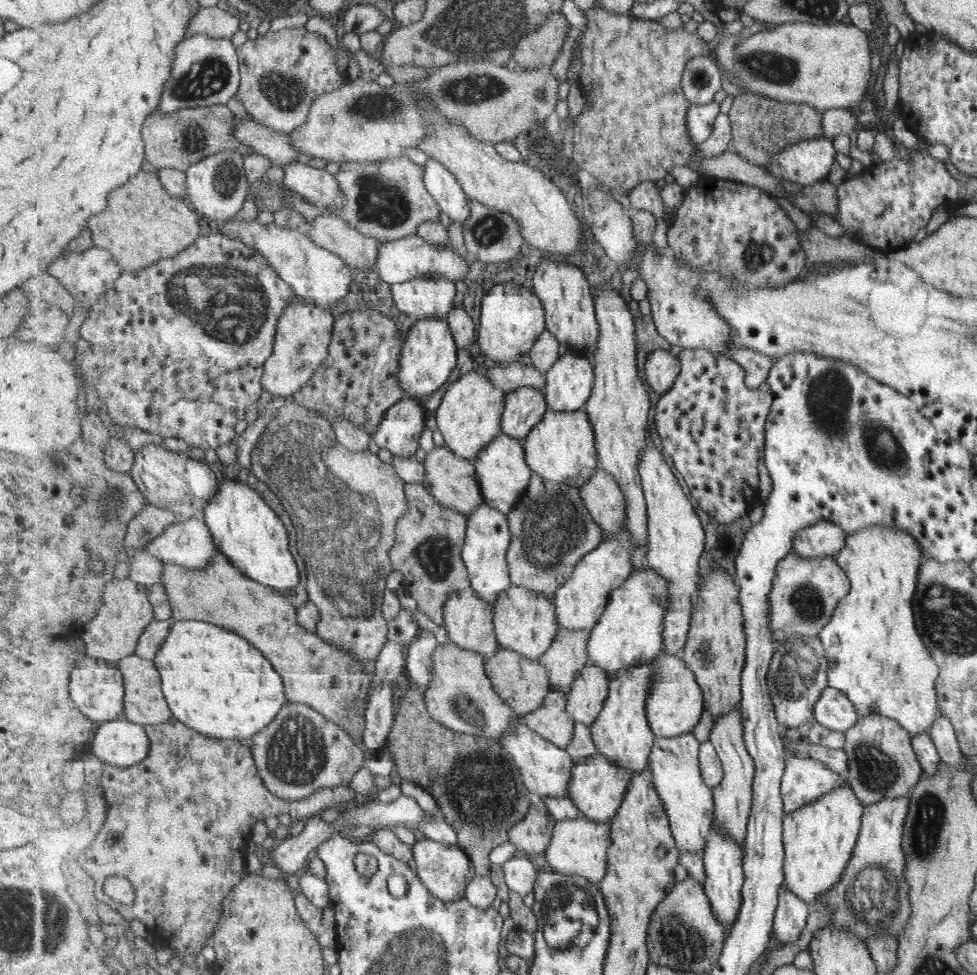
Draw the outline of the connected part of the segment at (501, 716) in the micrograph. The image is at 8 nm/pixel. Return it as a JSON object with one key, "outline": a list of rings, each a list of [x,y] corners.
{"outline":[[[449,641],[439,644],[433,654],[433,675],[429,688],[424,691],[424,702],[432,718],[453,731],[501,739],[509,728],[524,718],[494,689],[493,681],[485,670],[485,656],[462,649]]]}

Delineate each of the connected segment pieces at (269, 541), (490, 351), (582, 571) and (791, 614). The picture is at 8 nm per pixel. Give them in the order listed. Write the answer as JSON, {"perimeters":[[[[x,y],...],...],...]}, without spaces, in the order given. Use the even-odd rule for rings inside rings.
{"perimeters":[[[[233,476],[229,480],[220,483],[220,488],[213,495],[209,504],[205,507],[202,516],[203,521],[212,531],[217,548],[229,557],[229,560],[246,575],[261,584],[273,587],[274,590],[282,590],[285,595],[290,596],[289,591],[293,586],[299,584],[299,568],[295,564],[295,558],[289,550],[289,532],[283,524],[283,520],[277,516],[277,512],[259,496],[252,485],[241,481]]],[[[521,282],[501,283],[491,288],[481,299],[477,340],[481,352],[498,363],[517,361],[522,355],[529,354],[546,329],[544,303],[534,293],[533,287],[526,282],[525,286]]],[[[621,529],[621,533],[611,535],[609,539],[604,539],[601,544],[593,550],[593,552],[585,555],[581,562],[573,571],[572,577],[556,592],[554,600],[557,606],[557,618],[560,619],[560,626],[562,631],[587,629],[591,631],[597,625],[601,615],[605,612],[612,592],[623,585],[635,571],[633,568],[633,552],[635,552],[635,543],[633,543],[633,536],[629,529]]],[[[797,552],[789,553],[777,566],[777,576],[769,594],[769,629],[773,629],[776,644],[783,645],[793,635],[820,637],[842,598],[845,598],[851,589],[852,582],[845,570],[839,566],[835,556],[803,558]]]]}

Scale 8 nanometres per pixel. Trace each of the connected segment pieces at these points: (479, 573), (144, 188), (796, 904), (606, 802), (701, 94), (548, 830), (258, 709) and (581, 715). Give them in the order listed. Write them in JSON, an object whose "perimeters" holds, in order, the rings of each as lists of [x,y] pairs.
{"perimeters":[[[[487,502],[468,515],[468,529],[462,557],[472,579],[471,590],[478,598],[494,604],[500,594],[512,586],[508,563],[508,550],[511,545],[512,530],[508,523],[508,515]]],[[[140,171],[127,184],[113,190],[109,206],[89,220],[94,244],[110,250],[123,271],[143,270],[155,262],[173,258],[200,237],[200,211],[188,201],[172,197],[157,173]]],[[[784,888],[780,892],[780,904],[774,918],[772,930],[776,940],[781,945],[796,942],[808,925],[811,906]]],[[[597,753],[586,762],[579,762],[573,770],[571,782],[569,782],[569,797],[579,807],[582,816],[596,822],[611,822],[616,817],[624,802],[625,794],[636,772],[617,765],[607,755]]],[[[693,57],[684,74],[684,92],[691,103],[709,104],[721,90],[722,72],[711,57]]],[[[535,798],[524,821],[510,830],[510,841],[519,851],[539,858],[550,846],[556,824],[543,798]]],[[[176,621],[154,662],[161,673],[162,690],[175,718],[206,737],[250,743],[288,704],[284,679],[272,662],[248,639],[229,628],[203,621]]],[[[587,664],[571,684],[567,696],[567,712],[577,723],[589,726],[600,717],[610,693],[611,676],[599,665]]]]}

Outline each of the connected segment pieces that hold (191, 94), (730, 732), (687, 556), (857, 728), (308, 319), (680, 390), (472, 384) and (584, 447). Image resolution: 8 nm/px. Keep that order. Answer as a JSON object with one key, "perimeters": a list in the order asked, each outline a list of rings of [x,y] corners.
{"perimeters":[[[[195,33],[177,46],[171,78],[165,84],[158,110],[172,113],[181,109],[227,104],[240,89],[240,64],[232,39]]],[[[741,707],[717,718],[714,722],[710,741],[715,745],[724,766],[723,780],[714,788],[715,820],[717,825],[724,830],[724,834],[731,836],[742,848],[746,848],[748,823],[752,815],[753,795],[755,795],[753,794],[753,779],[756,776],[757,764],[745,744],[745,724]]],[[[649,441],[641,449],[640,475],[648,502],[649,516],[649,552],[648,566],[669,581],[670,608],[665,610],[664,652],[672,655],[685,648],[689,640],[692,621],[693,594],[700,589],[699,560],[705,550],[705,530],[703,522],[697,516],[693,502],[679,484],[675,472],[663,458],[663,452]]],[[[881,715],[859,716],[857,724],[846,732],[845,751],[849,755],[849,771],[846,773],[861,804],[867,807],[884,799],[904,797],[909,795],[911,788],[921,779],[923,768],[912,749],[911,736],[899,723]]],[[[295,296],[289,308],[281,313],[274,352],[264,367],[262,387],[272,396],[290,401],[303,386],[308,385],[328,358],[335,324],[332,310],[317,304],[314,299]]],[[[683,349],[678,355],[678,358],[681,360],[682,365],[680,377],[677,378],[675,382],[676,384],[673,388],[671,388],[671,390],[665,395],[661,396],[656,404],[654,419],[657,432],[660,436],[661,444],[665,452],[667,452],[671,456],[671,459],[673,459],[675,469],[677,469],[679,474],[683,477],[691,496],[695,498],[697,504],[699,504],[709,516],[715,518],[717,522],[729,524],[734,520],[737,520],[739,516],[747,514],[752,506],[759,501],[759,472],[757,472],[757,468],[759,468],[759,460],[764,461],[765,457],[765,437],[768,432],[765,425],[768,424],[768,416],[771,412],[771,408],[773,408],[773,402],[775,402],[775,399],[773,399],[772,388],[768,386],[769,382],[765,382],[762,388],[756,390],[747,388],[743,382],[745,376],[743,368],[741,368],[737,362],[733,362],[729,357],[716,358],[711,351],[704,349]]],[[[471,370],[448,386],[436,412],[437,428],[445,438],[445,445],[461,458],[473,462],[489,443],[502,433],[502,416],[505,412],[507,392],[496,388],[484,374]]],[[[586,408],[571,412],[550,409],[545,414],[544,420],[536,425],[523,443],[529,467],[533,473],[541,475],[545,480],[569,483],[571,486],[581,488],[600,466],[596,434]]]]}

